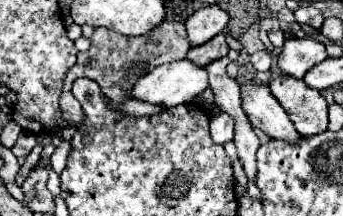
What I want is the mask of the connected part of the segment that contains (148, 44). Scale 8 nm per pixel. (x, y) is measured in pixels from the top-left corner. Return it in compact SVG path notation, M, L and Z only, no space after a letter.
M165 20L159 28L151 30L145 36L123 36L119 32L113 32L109 28L95 28L93 36L91 36L91 48L83 54L77 56L75 66L67 72L65 76L65 84L63 84L63 94L61 94L61 112L63 112L63 120L69 122L71 126L79 126L85 120L83 108L77 102L77 98L73 98L71 94L71 84L77 78L91 78L97 84L101 84L103 94L115 102L115 104L123 104L127 100L133 100L131 90L135 86L135 82L145 74L151 72L151 68L165 64L165 62L175 62L187 56L189 52L189 42L187 42L187 30L183 22L169 22Z

